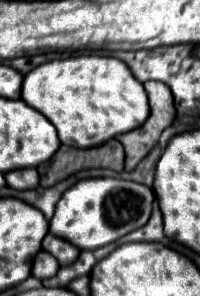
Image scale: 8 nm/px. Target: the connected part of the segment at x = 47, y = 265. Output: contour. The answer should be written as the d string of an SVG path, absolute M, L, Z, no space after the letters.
M40 252L40 254L36 256L36 260L34 260L32 276L44 280L44 278L54 276L54 274L58 272L58 268L60 268L60 264L58 264L58 260L56 260L50 252Z

